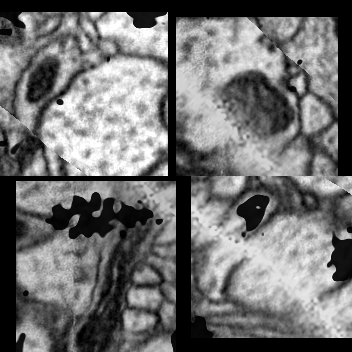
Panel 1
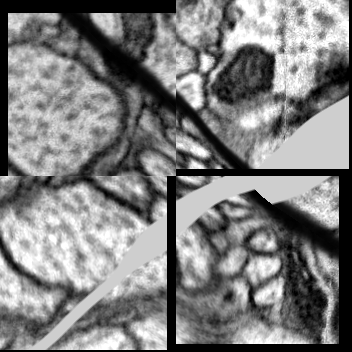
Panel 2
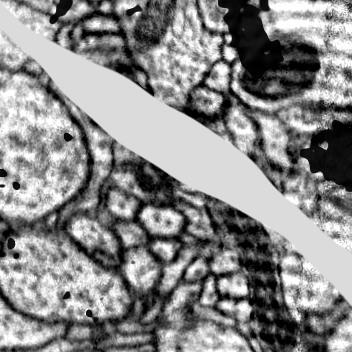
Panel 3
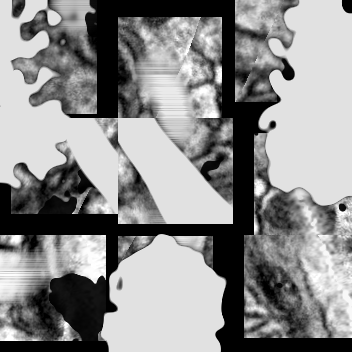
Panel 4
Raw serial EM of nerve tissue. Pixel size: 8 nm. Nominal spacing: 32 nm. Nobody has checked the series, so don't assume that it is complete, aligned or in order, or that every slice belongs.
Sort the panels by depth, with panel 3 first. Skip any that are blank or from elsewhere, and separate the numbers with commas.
3, 1, 2, 4

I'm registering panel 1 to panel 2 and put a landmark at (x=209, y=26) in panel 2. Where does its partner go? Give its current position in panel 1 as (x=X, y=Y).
(x=268, y=24)

